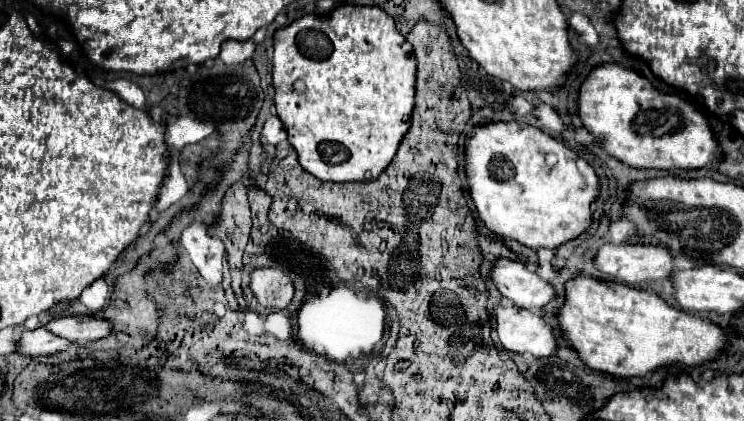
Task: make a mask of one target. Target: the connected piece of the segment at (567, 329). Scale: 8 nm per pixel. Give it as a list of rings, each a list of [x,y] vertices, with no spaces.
[[[584,275],[566,283],[566,303],[558,323],[588,367],[616,377],[644,377],[672,363],[704,365],[714,361],[728,343],[716,323],[672,307],[656,293]]]

